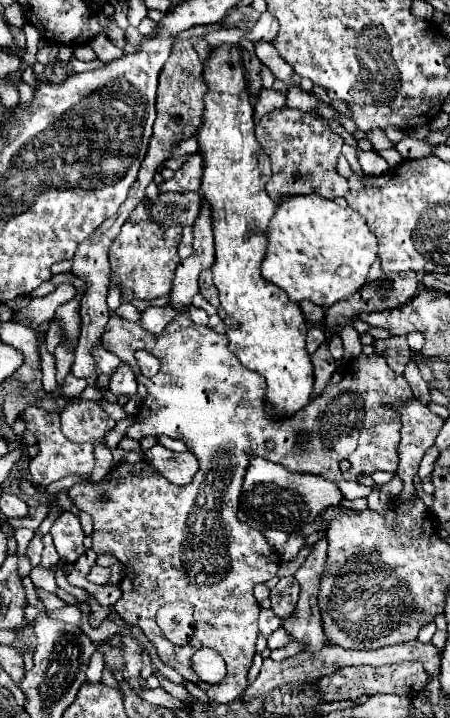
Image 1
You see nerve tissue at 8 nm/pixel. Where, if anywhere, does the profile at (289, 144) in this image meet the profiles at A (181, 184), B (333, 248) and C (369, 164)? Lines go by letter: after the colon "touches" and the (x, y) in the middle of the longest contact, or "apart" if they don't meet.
A: apart
B: touches (306, 194)
C: apart

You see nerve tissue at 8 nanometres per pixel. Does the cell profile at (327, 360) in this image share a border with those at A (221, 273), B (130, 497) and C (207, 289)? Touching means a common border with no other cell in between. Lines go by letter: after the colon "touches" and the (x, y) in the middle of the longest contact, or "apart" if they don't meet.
A: touches (313, 375)
B: touches (323, 390)
C: apart

